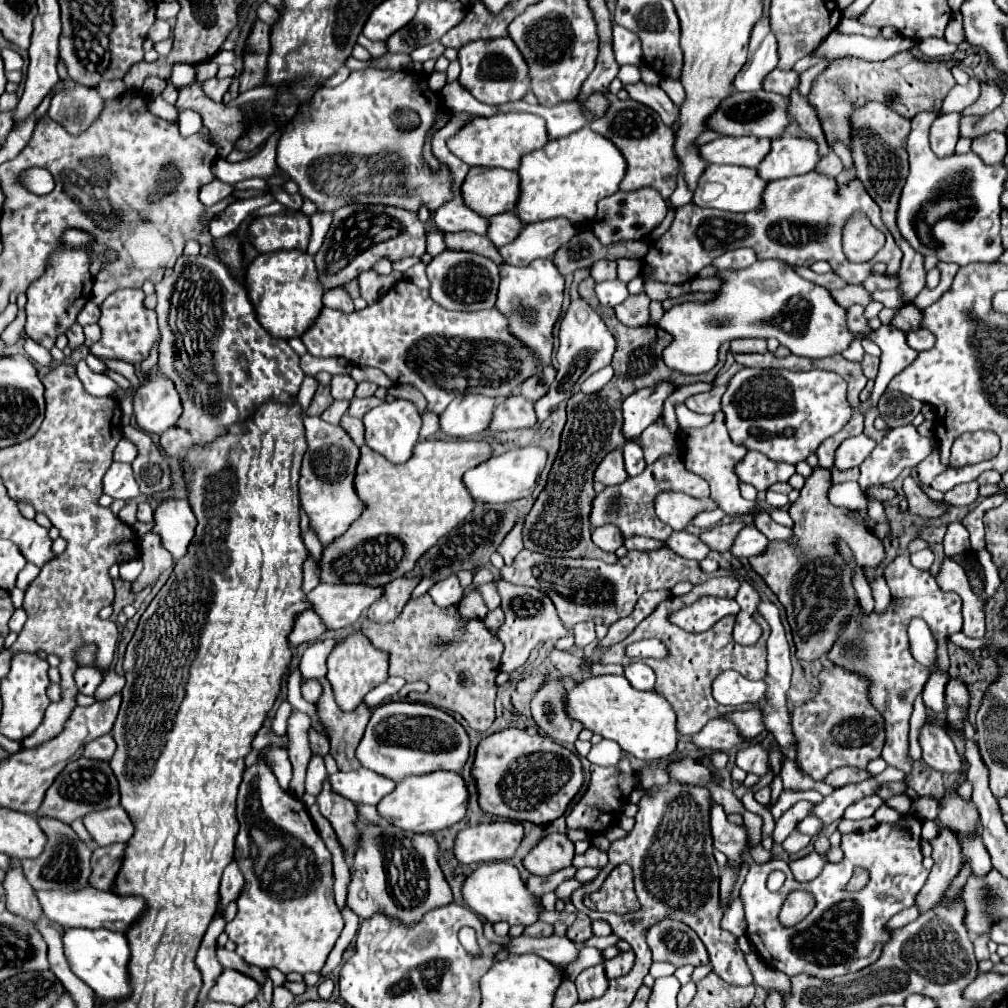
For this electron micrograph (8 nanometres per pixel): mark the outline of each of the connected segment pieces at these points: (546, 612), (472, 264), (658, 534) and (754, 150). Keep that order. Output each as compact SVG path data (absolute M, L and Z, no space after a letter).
M503 579L497 581L497 593L501 597L501 609L505 613L505 623L499 629L499 639L505 645L503 657L501 657L501 671L507 675L513 675L519 667L527 663L529 653L545 641L555 641L559 637L565 637L569 631L563 627L561 619L557 617L555 605L551 599L541 593L539 589L531 587L521 587L521 585L511 585Z
M443 251L441 255L433 257L427 265L427 277L431 283L431 299L445 309L453 311L481 311L495 307L497 285L499 285L499 267L477 253L469 251Z
M663 457L653 465L647 465L645 471L637 477L627 477L621 485L605 487L601 493L595 495L591 505L591 529L597 529L601 525L617 525L623 533L623 537L651 537L665 541L671 535L671 527L659 521L655 515L655 497L663 491L676 491L689 493L695 499L709 497L709 485L705 479L697 477L695 473L689 473L685 465L681 465L679 457Z
M719 137L701 147L701 153L711 163L757 167L771 149L771 139L757 137Z

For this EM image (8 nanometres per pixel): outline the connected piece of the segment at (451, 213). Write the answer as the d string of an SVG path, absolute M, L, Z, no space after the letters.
M451 199L435 213L435 223L441 231L473 231L479 235L487 235L489 219L481 217L473 209L469 209L461 199Z

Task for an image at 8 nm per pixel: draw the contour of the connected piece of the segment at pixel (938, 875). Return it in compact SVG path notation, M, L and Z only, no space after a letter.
M937 821L937 827L939 827L939 835L931 841L931 847L933 847L931 857L935 865L921 893L917 893L917 901L915 901L917 909L921 909L919 915L927 913L929 909L933 909L933 905L941 903L941 897L945 897L945 889L949 889L949 881L957 877L963 865L961 841L957 833L953 833L951 829L945 829L939 821Z

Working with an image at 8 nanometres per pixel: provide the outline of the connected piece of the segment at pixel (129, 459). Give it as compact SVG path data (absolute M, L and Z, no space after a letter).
M126 438L119 441L113 452L113 460L123 463L132 463L136 456L136 446Z

